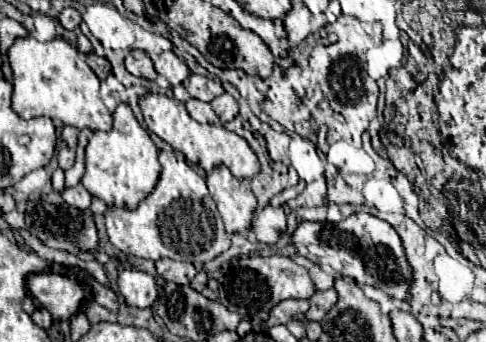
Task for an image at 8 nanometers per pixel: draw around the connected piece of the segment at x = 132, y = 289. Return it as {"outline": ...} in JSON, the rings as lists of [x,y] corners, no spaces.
{"outline":[[[126,268],[118,276],[118,290],[128,306],[134,308],[148,308],[158,296],[156,280],[136,268]]]}

